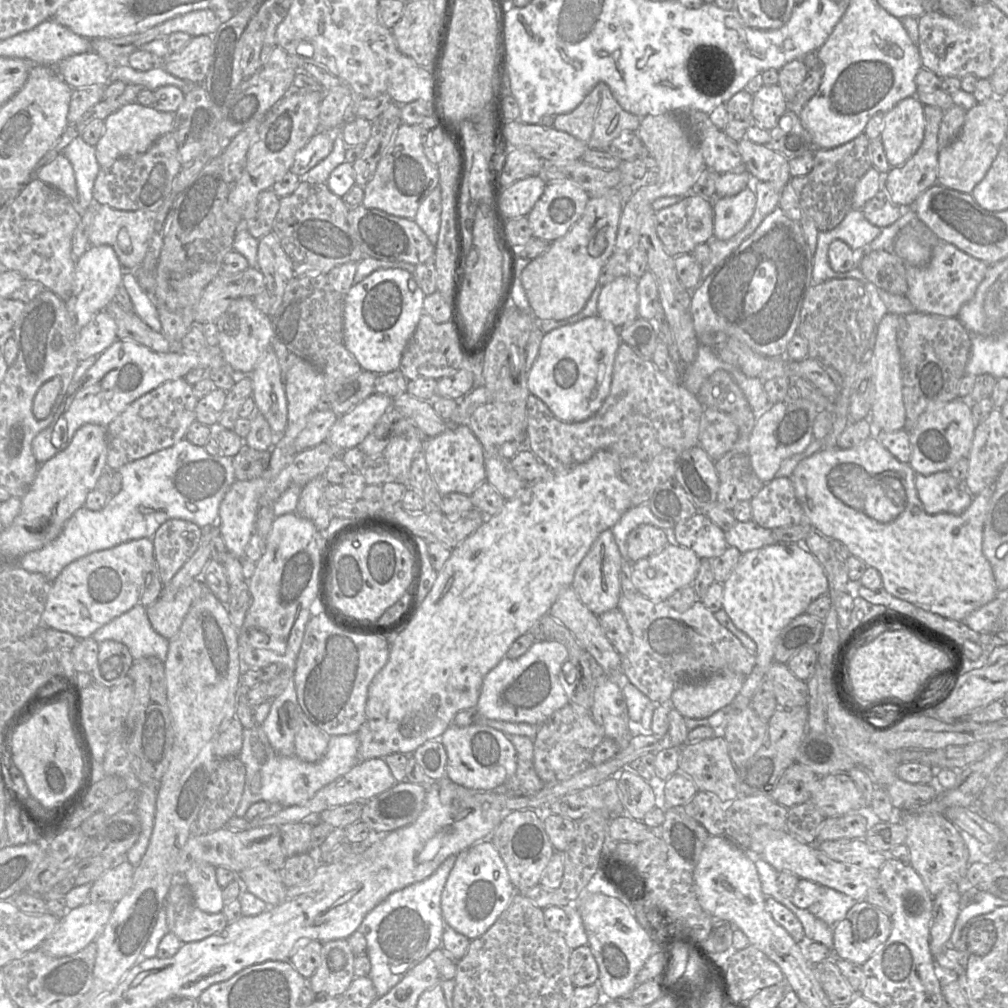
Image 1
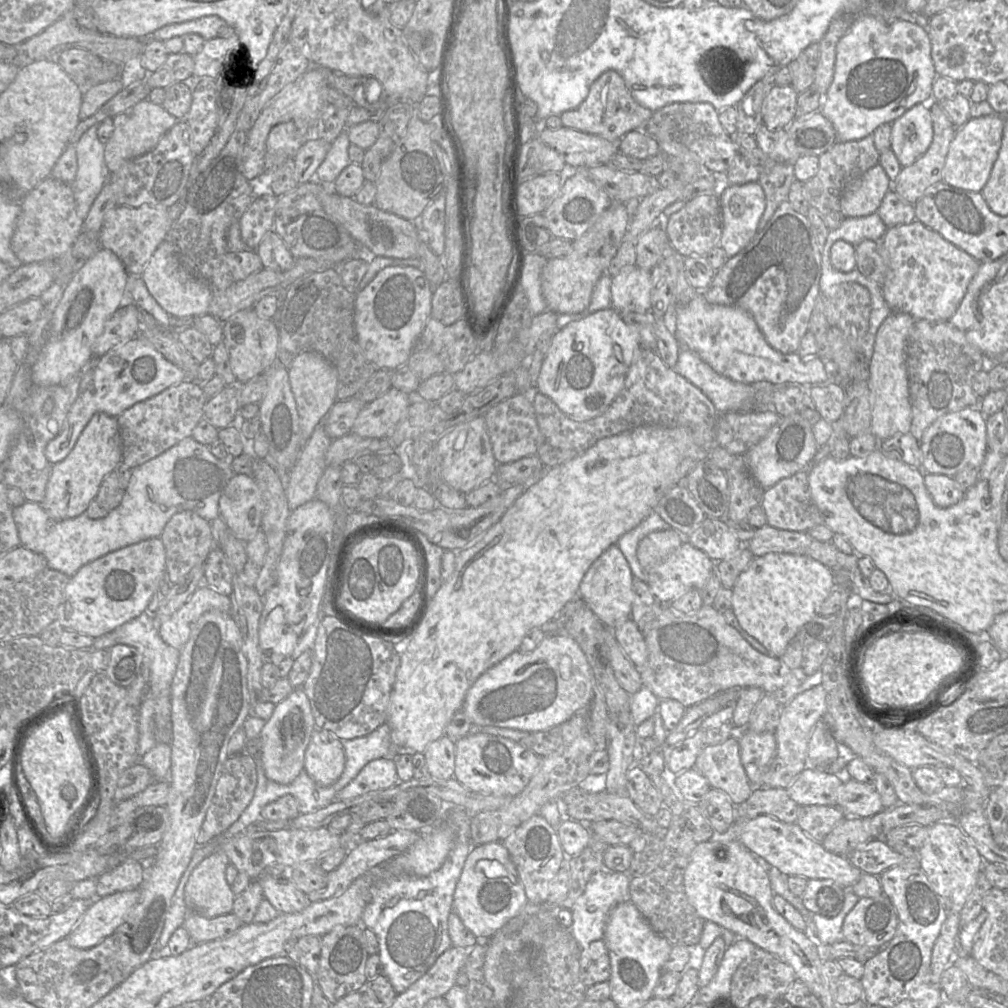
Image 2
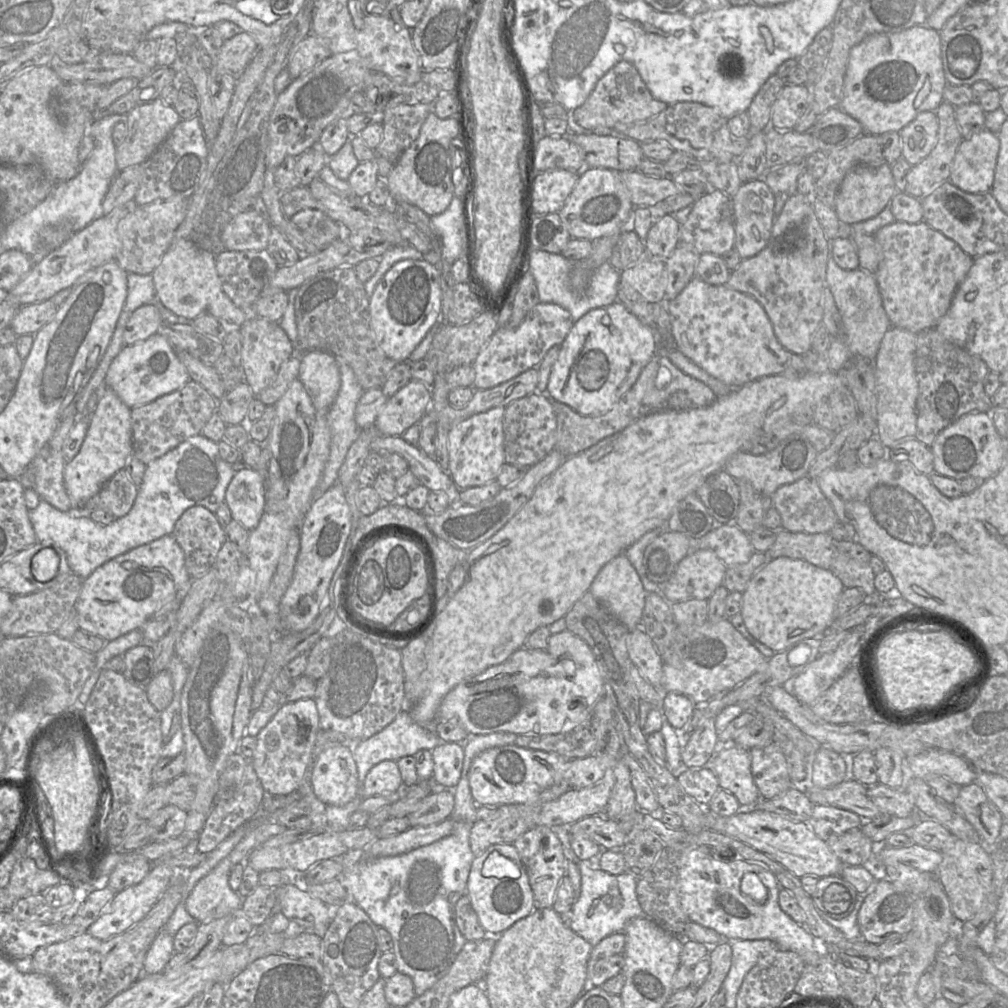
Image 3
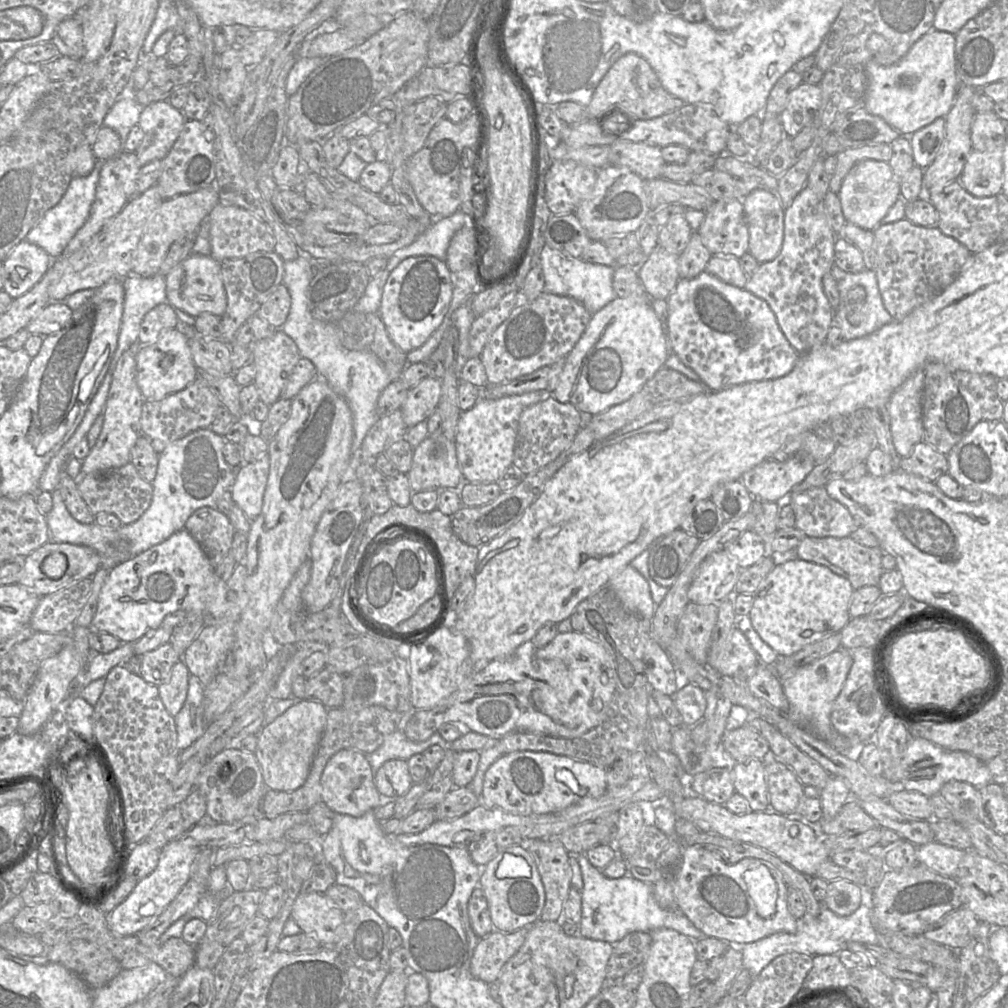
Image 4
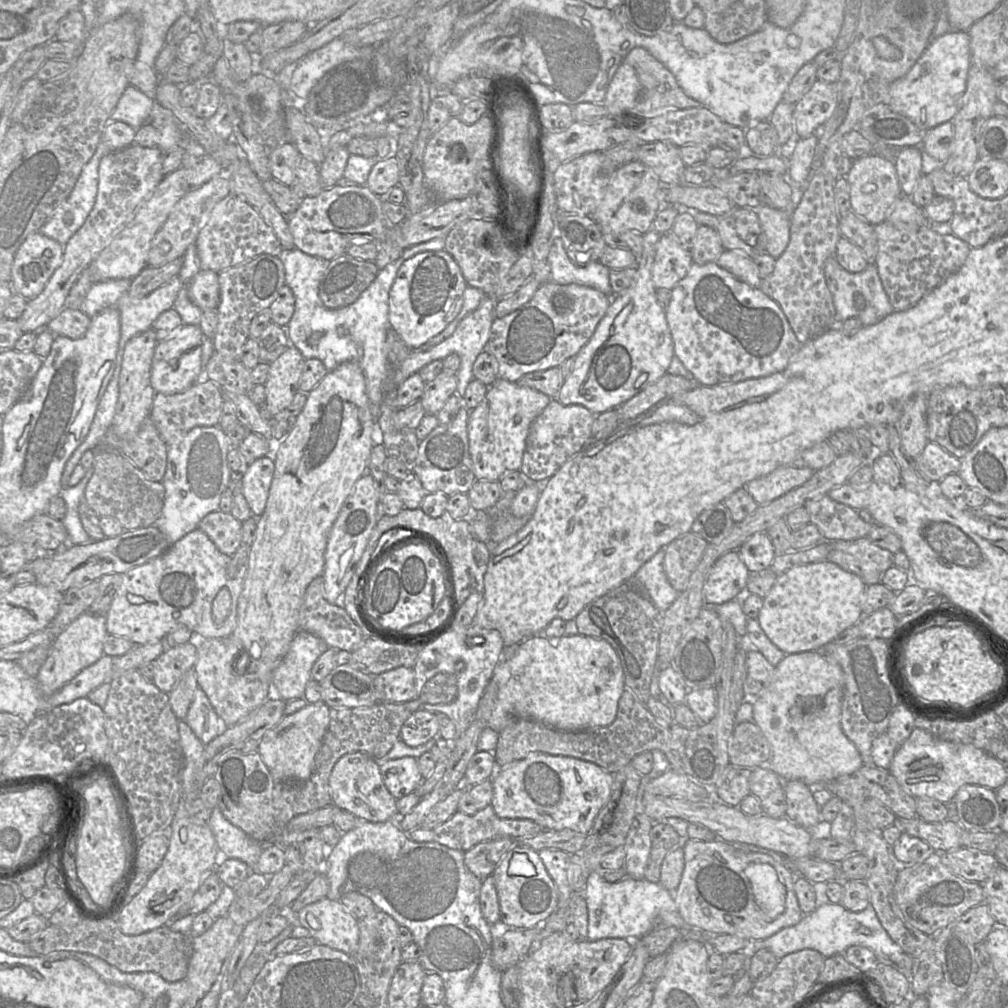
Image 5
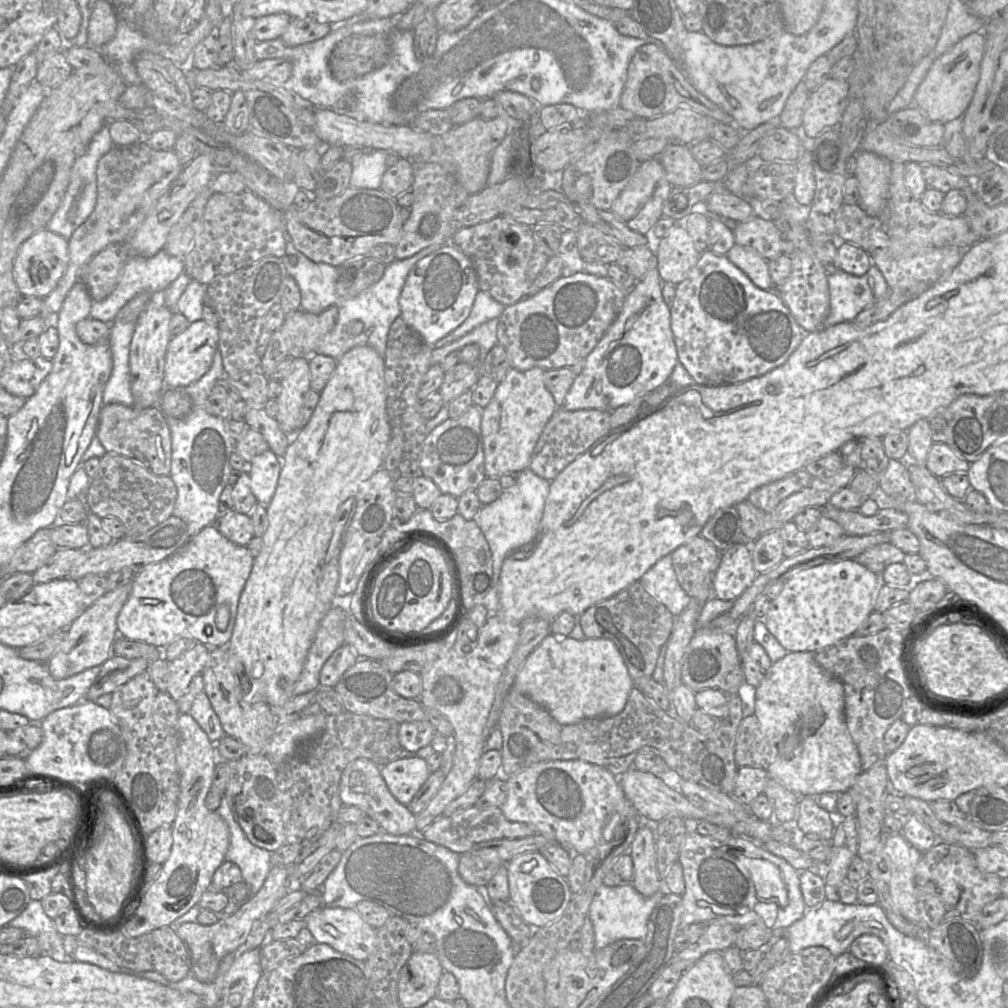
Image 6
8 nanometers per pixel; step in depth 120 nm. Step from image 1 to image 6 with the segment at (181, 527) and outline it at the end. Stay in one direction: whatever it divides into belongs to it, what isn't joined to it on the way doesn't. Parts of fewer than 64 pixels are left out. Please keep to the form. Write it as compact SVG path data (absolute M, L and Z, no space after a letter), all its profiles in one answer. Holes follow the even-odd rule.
M234 510L220 513L213 524L216 529L231 542L247 546L254 537L254 528L249 515Z

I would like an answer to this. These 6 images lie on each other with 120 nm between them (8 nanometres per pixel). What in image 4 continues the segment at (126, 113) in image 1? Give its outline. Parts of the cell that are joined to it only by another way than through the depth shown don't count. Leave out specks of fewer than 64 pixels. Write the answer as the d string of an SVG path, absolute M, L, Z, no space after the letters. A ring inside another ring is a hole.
M168 100L144 106L138 122L144 138L135 150L140 165L163 159L171 150L186 121L183 112L173 107Z

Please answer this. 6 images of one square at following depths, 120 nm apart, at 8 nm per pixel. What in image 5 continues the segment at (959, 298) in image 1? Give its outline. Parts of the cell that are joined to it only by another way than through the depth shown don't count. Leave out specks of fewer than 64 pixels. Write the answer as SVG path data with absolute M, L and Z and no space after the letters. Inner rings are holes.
M888 221L874 226L877 236L877 267L883 288L895 311L913 307L924 295L959 270L971 247L945 227L926 225L896 227Z

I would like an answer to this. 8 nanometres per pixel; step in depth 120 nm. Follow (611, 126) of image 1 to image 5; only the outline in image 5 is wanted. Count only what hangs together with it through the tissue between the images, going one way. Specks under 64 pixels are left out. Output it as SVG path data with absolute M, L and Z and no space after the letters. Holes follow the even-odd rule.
M642 47L633 48L624 58L608 86L603 105L609 115L637 116L657 114L670 108L704 107L688 96L672 72Z

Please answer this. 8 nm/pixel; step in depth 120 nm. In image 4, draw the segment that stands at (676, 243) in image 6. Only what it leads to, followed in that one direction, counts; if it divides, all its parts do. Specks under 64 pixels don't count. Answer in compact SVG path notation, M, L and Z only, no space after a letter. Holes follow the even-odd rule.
M657 246L637 268L640 282L651 299L665 299L680 280L678 256Z

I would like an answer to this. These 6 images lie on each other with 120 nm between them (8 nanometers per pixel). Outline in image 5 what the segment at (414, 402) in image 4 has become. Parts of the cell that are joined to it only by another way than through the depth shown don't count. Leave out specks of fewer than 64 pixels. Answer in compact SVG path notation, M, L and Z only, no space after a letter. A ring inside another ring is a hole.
M442 370L434 380L425 383L421 402L426 414L436 415L447 399L456 393L457 371Z

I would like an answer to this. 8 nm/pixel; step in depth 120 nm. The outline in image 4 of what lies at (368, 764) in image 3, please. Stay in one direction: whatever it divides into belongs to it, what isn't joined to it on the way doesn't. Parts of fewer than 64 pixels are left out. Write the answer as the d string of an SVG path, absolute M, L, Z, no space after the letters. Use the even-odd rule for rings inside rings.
M395 730L385 737L383 743L374 752L367 754L366 758L375 773L386 761L408 760L433 745L446 748L447 742L437 732L423 742L413 742L406 737L403 731Z

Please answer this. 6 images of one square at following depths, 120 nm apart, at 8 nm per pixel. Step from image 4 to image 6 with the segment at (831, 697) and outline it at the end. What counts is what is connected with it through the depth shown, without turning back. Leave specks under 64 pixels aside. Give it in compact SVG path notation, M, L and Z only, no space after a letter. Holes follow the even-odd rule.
M789 652L785 657L772 663L768 673L756 688L754 715L758 718L761 730L765 734L770 746L770 761L765 768L770 779L775 780L799 797L817 797L822 793L845 793L854 784L857 776L862 772L858 749L854 744L845 722L845 696L842 682L822 669L814 659L814 653Z

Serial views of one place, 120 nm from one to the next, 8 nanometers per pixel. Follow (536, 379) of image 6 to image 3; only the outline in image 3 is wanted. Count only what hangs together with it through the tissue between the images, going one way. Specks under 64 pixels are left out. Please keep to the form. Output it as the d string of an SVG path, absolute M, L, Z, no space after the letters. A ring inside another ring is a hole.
M498 406L474 414L453 425L448 432L448 474L459 489L484 486L496 480L505 461L503 417L505 407Z

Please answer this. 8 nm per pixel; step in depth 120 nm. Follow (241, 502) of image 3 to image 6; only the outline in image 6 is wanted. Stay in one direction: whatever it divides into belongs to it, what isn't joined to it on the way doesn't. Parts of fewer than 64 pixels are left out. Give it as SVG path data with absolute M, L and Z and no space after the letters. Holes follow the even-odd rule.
M267 449L253 458L250 464L251 491L257 503L268 506L277 486L282 458Z

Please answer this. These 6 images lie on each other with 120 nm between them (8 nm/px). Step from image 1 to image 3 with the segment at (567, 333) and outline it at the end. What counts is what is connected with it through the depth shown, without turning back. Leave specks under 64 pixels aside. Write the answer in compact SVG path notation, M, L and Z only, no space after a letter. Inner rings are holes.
M620 301L595 308L575 321L564 341L560 344L547 386L551 400L567 404L585 416L597 416L608 412L636 382L642 369L656 354L653 328L643 324Z

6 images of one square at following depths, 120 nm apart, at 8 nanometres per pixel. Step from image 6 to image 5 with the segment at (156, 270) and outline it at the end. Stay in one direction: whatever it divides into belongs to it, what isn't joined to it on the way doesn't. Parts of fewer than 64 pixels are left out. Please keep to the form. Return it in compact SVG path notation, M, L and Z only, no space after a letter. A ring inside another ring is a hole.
M110 279L93 283L80 310L90 318L105 308L116 306L123 294L127 293L132 279Z

